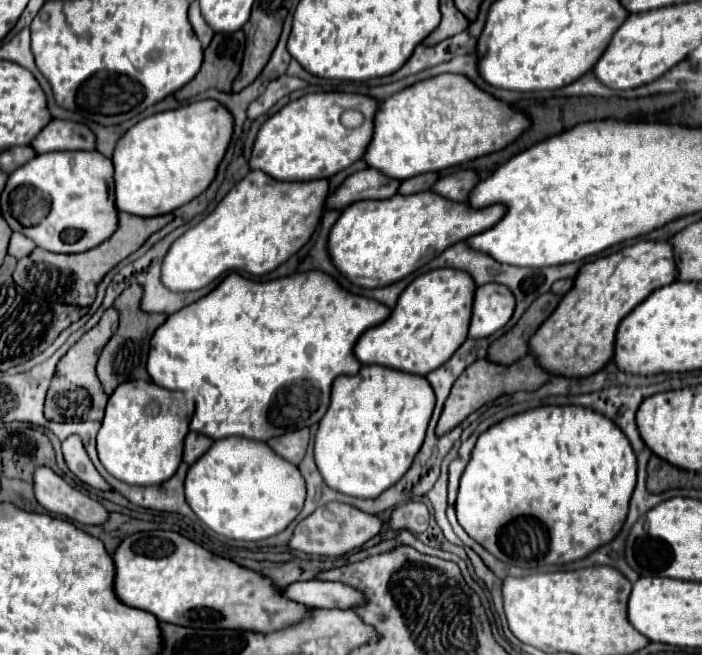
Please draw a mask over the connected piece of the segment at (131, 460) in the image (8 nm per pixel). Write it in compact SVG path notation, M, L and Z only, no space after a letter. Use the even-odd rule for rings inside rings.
M126 381L116 387L106 405L106 415L98 431L98 457L108 473L120 481L126 481L130 485L160 485L176 473L182 461L184 437L188 433L192 415L192 397L162 389L156 383ZM150 401L160 403L160 415L148 417L144 413L146 403Z

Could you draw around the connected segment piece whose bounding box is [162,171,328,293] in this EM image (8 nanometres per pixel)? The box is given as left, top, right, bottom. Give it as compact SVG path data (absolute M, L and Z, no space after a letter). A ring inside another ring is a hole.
M250 171L196 227L178 237L162 263L162 283L172 291L196 291L218 279L224 271L264 275L274 271L312 237L324 213L328 181L280 185L264 173Z

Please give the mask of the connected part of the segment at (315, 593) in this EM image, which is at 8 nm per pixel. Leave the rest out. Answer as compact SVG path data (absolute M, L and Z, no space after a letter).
M298 581L288 587L284 587L284 595L308 605L308 607L324 607L324 609L350 609L354 605L360 605L364 597L356 593L356 589L348 589L344 583L332 583L332 581Z

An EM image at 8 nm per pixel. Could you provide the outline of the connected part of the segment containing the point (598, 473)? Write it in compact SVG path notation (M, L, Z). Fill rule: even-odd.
M538 407L526 413L508 417L478 437L476 447L472 451L472 459L460 479L460 491L458 491L458 499L454 507L456 507L458 523L464 527L464 531L474 541L484 545L484 549L488 549L488 553L492 553L496 559L508 565L522 567L522 569L538 569L544 565L564 565L564 563L584 559L598 547L610 543L626 521L628 503L630 503L634 485L636 485L636 455L628 439L624 437L624 433L620 433L620 429L612 421L608 421L604 415L586 407Z

